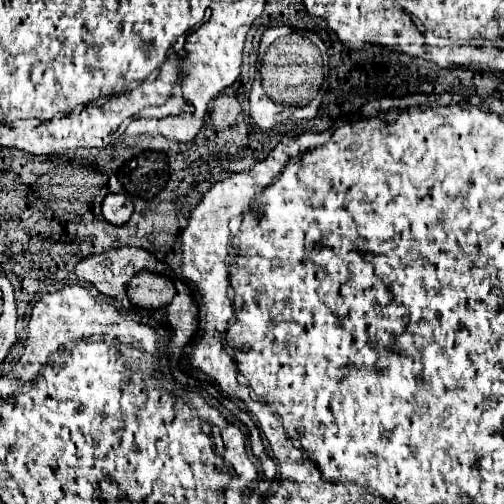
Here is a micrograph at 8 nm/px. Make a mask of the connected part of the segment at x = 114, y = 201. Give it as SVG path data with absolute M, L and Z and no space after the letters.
M108 194L104 198L102 214L110 224L116 224L116 226L126 224L130 220L132 212L134 212L132 200L126 194Z

